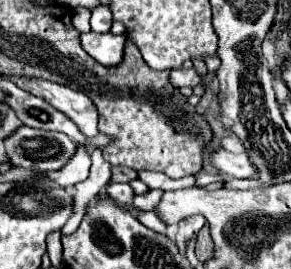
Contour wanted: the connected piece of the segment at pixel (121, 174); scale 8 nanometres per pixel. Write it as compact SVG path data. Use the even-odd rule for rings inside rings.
M113 166L111 168L111 180L109 180L109 184L111 182L129 182L133 178L137 178L135 170L129 170L129 168L123 168L123 166Z

